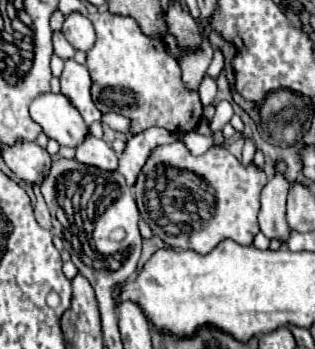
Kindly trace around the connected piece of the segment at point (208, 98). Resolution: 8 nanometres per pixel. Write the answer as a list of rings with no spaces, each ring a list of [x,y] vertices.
[[[204,76],[198,94],[200,94],[200,100],[202,100],[204,106],[214,104],[214,100],[216,100],[216,82],[210,76]]]

